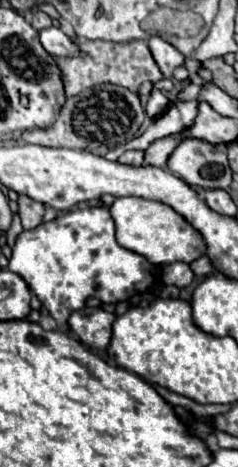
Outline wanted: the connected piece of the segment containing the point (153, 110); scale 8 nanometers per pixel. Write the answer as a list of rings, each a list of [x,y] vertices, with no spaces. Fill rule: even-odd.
[[[153,89],[145,111],[148,117],[156,118],[157,116],[163,114],[169,105],[170,101],[168,98],[160,90]]]

